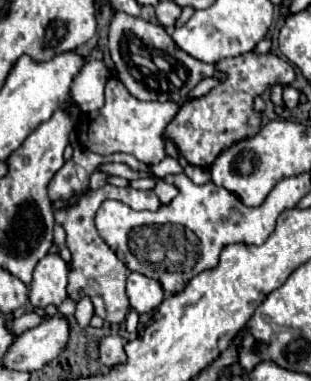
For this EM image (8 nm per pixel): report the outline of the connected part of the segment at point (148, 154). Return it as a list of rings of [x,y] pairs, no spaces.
[[[109,78],[105,86],[105,106],[97,112],[79,116],[77,136],[79,142],[95,154],[133,154],[139,162],[153,166],[163,160],[163,132],[177,114],[177,110],[179,106],[175,102],[141,102],[133,98],[117,78]]]

